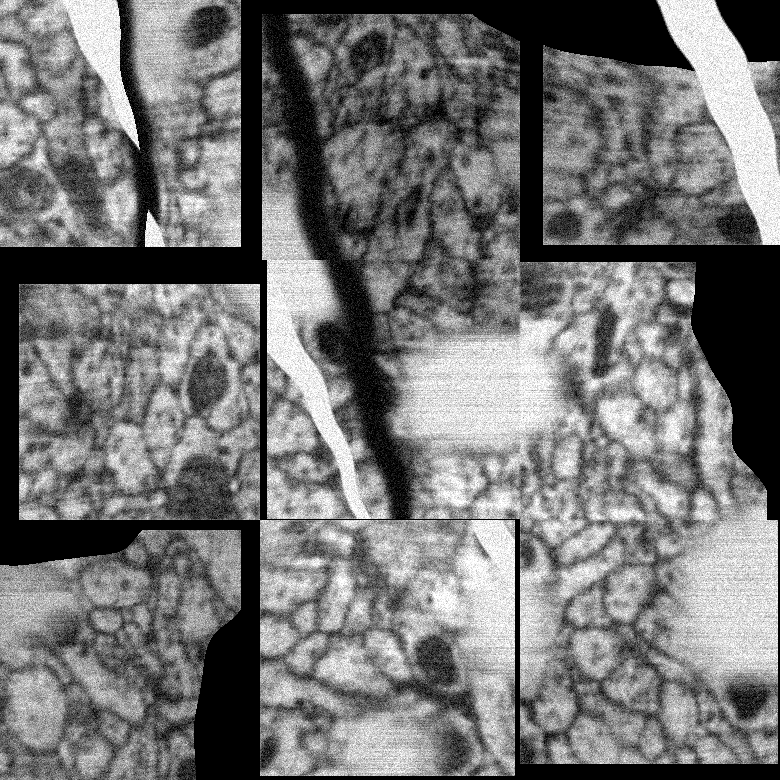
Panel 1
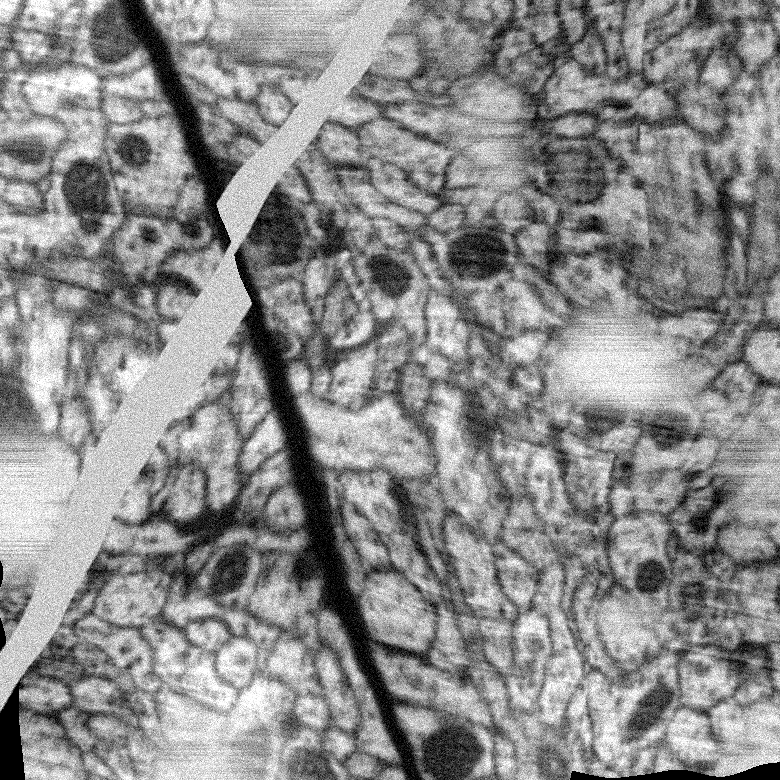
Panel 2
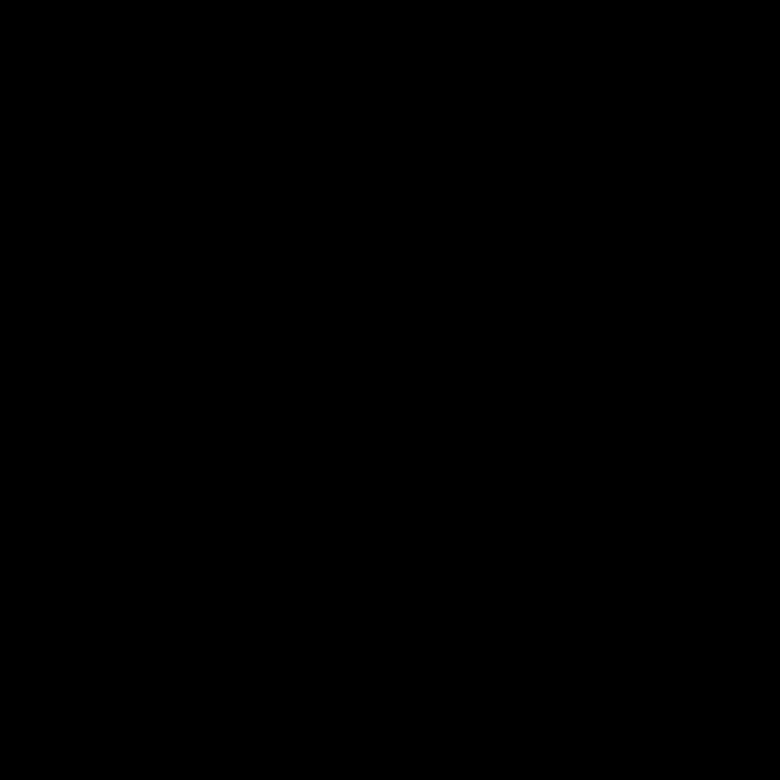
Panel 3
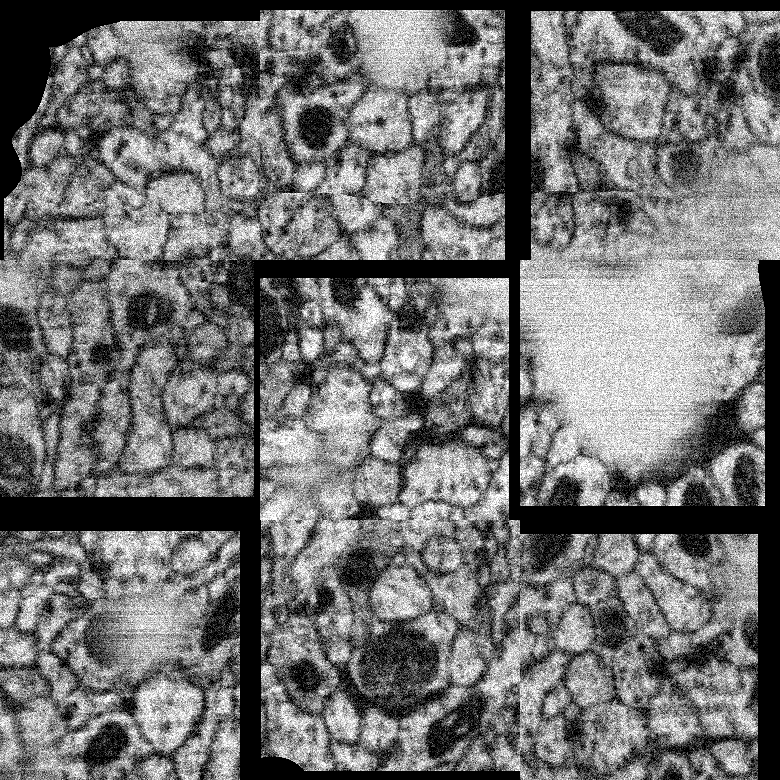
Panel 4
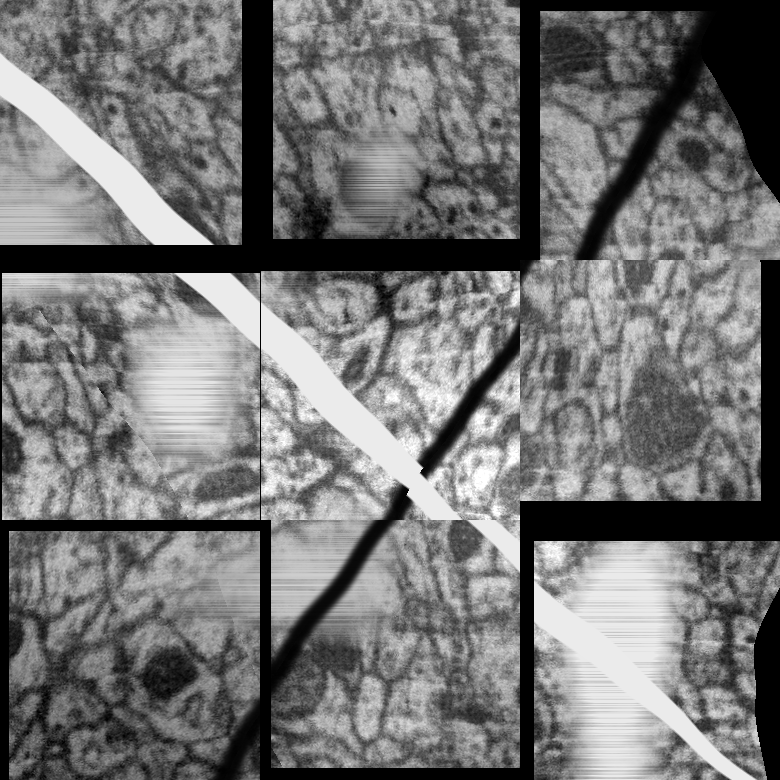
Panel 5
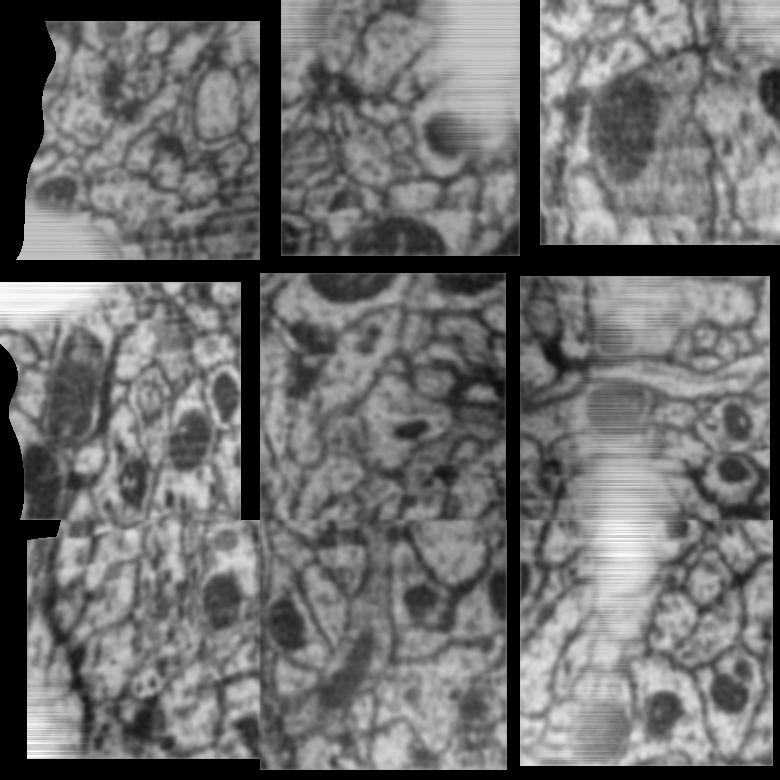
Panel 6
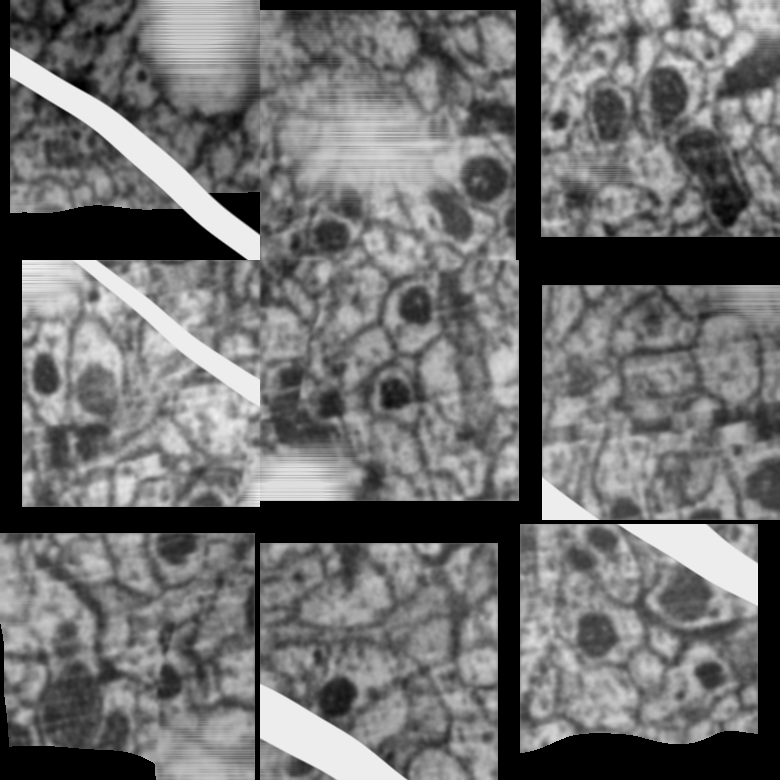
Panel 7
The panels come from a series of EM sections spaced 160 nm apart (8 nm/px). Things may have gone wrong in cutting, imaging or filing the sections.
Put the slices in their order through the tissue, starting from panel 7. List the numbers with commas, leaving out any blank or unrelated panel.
7, 4, 5, 1, 6, 2

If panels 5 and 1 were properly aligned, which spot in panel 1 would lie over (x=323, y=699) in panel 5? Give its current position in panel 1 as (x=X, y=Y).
(x=63, y=215)

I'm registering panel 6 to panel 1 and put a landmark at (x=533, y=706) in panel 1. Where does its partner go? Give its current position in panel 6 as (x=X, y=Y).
(x=737, y=591)

